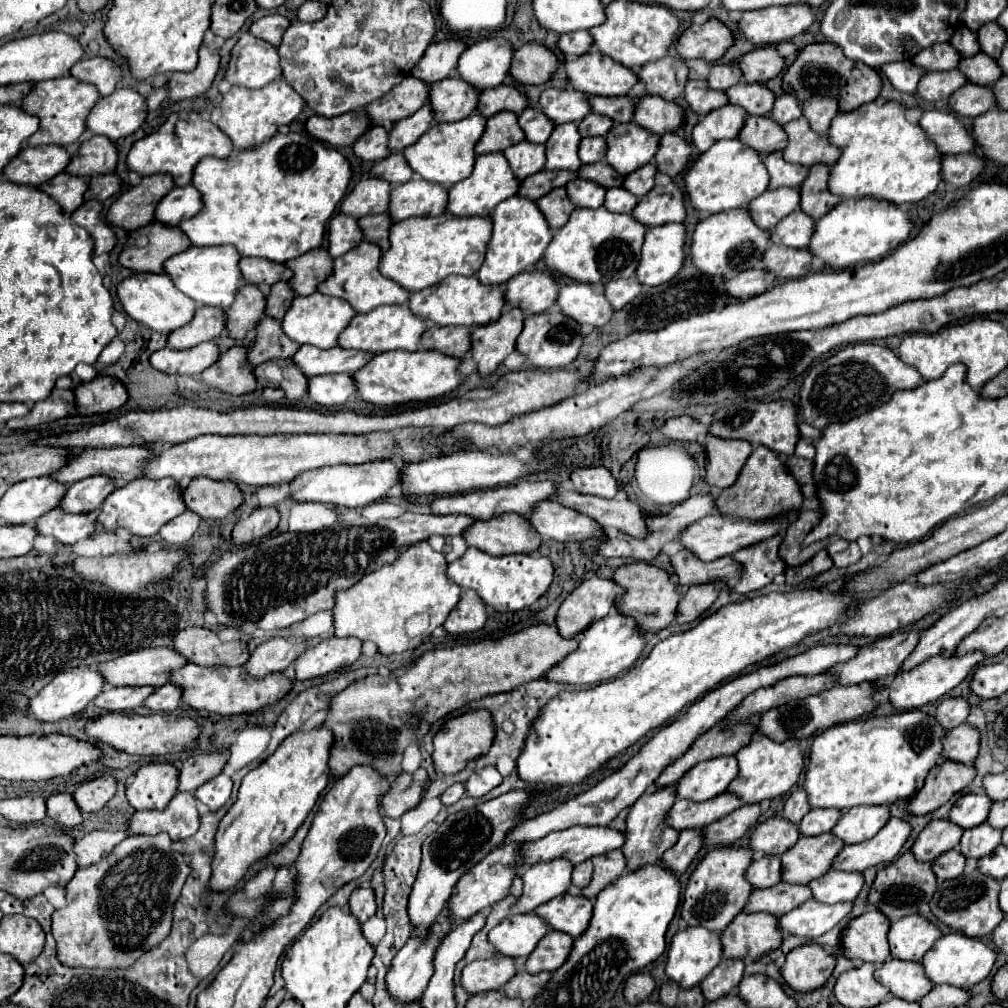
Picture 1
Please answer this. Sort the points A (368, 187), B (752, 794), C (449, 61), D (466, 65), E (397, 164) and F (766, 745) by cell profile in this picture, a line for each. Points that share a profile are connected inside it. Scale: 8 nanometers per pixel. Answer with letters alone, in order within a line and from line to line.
A
B F
C
D
E

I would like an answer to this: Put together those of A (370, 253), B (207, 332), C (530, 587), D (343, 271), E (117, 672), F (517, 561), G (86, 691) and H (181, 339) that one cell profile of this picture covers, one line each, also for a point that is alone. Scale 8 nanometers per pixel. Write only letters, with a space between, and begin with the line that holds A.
A D
B H
C F
E
G

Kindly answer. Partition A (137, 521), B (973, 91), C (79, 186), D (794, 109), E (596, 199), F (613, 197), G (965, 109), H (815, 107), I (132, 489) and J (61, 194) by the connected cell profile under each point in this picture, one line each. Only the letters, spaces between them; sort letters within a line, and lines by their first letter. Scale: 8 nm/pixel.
A I
B G
C J
D
E
F
H

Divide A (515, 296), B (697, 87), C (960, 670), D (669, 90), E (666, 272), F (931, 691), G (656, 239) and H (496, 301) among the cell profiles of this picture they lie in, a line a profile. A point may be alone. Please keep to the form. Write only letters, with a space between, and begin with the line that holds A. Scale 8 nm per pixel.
A
B
C F
D
E G
H

